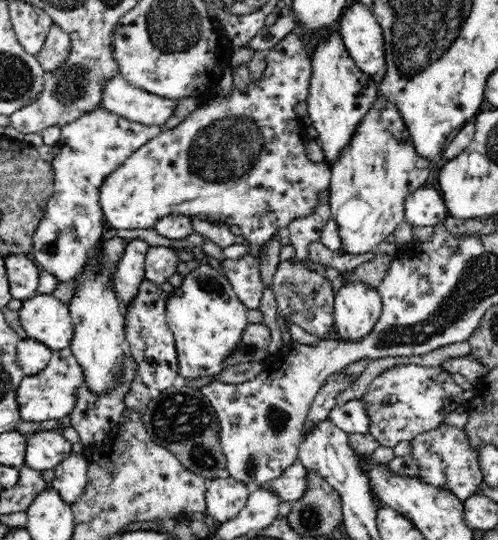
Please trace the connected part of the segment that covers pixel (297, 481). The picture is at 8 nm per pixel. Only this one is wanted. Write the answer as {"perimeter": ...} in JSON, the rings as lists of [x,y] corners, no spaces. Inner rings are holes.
{"perimeter":[[[297,463],[284,470],[278,479],[258,486],[265,486],[276,495],[279,495],[282,501],[293,503],[306,493],[308,485],[307,473],[308,470]]]}

